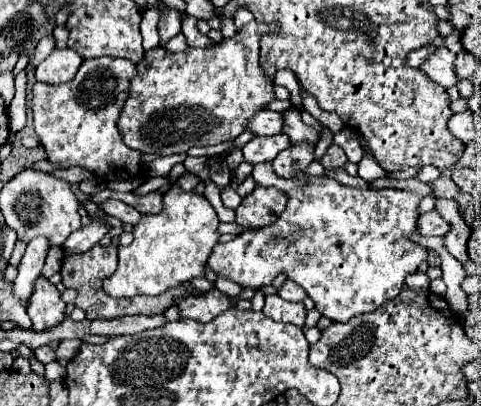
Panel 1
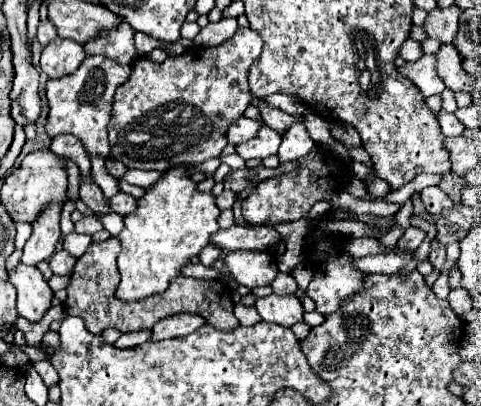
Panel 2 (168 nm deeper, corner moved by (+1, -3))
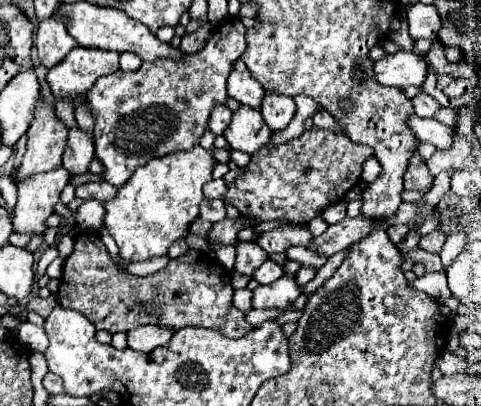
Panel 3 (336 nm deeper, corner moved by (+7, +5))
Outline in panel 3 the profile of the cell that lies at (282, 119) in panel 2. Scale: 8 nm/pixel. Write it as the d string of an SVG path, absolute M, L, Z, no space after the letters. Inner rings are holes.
M242 60L234 62L228 76L228 96L236 98L240 104L260 108L260 96L264 96L264 88L252 78Z

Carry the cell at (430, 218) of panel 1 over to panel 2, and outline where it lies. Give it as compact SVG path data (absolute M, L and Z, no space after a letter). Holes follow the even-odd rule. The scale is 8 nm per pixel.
M410 226L410 228L404 232L404 236L398 240L398 246L400 246L400 248L408 248L408 250L416 250L424 240L426 240L426 232L420 230L420 228Z

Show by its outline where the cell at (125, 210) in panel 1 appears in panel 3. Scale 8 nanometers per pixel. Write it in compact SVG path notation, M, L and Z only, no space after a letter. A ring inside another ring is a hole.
M70 128L66 150L64 150L64 168L70 174L84 174L90 160L94 158L94 138L82 128Z

